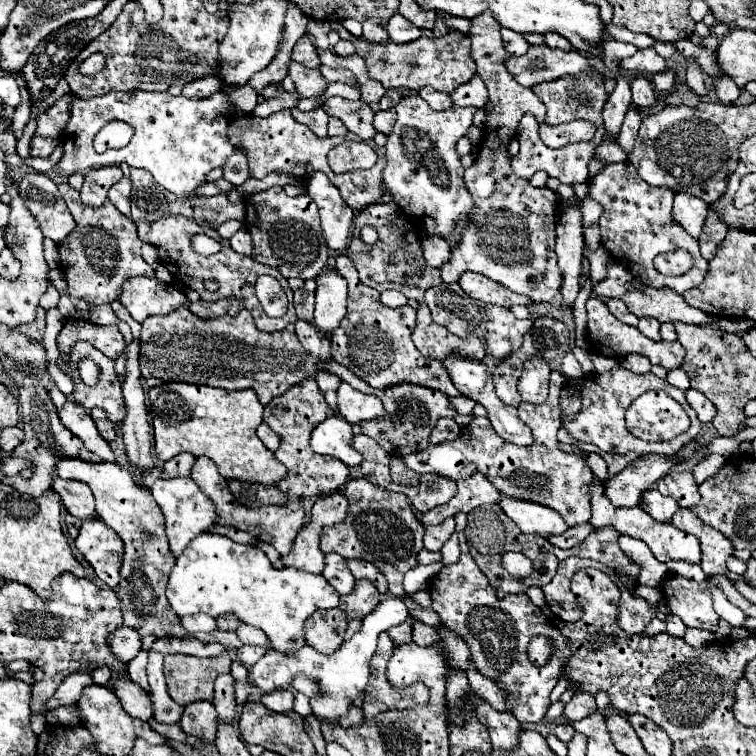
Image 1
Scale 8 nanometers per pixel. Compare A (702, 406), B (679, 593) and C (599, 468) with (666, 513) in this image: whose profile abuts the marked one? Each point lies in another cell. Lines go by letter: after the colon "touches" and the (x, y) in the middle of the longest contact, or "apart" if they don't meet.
A: apart
B: apart
C: apart

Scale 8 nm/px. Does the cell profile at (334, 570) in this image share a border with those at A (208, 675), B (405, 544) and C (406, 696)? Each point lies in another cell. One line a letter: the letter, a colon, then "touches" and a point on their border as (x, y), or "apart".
A: apart
B: touches (337, 554)
C: apart

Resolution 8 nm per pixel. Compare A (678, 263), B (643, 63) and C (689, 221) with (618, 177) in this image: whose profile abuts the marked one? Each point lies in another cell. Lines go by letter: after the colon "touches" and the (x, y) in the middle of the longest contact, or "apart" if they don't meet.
A: touches (673, 250)
B: apart
C: touches (679, 225)

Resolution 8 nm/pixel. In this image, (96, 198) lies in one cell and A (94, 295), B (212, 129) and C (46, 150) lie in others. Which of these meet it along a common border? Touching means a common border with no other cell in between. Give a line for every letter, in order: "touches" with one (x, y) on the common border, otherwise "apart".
A: touches (89, 205)
B: touches (102, 166)
C: apart

